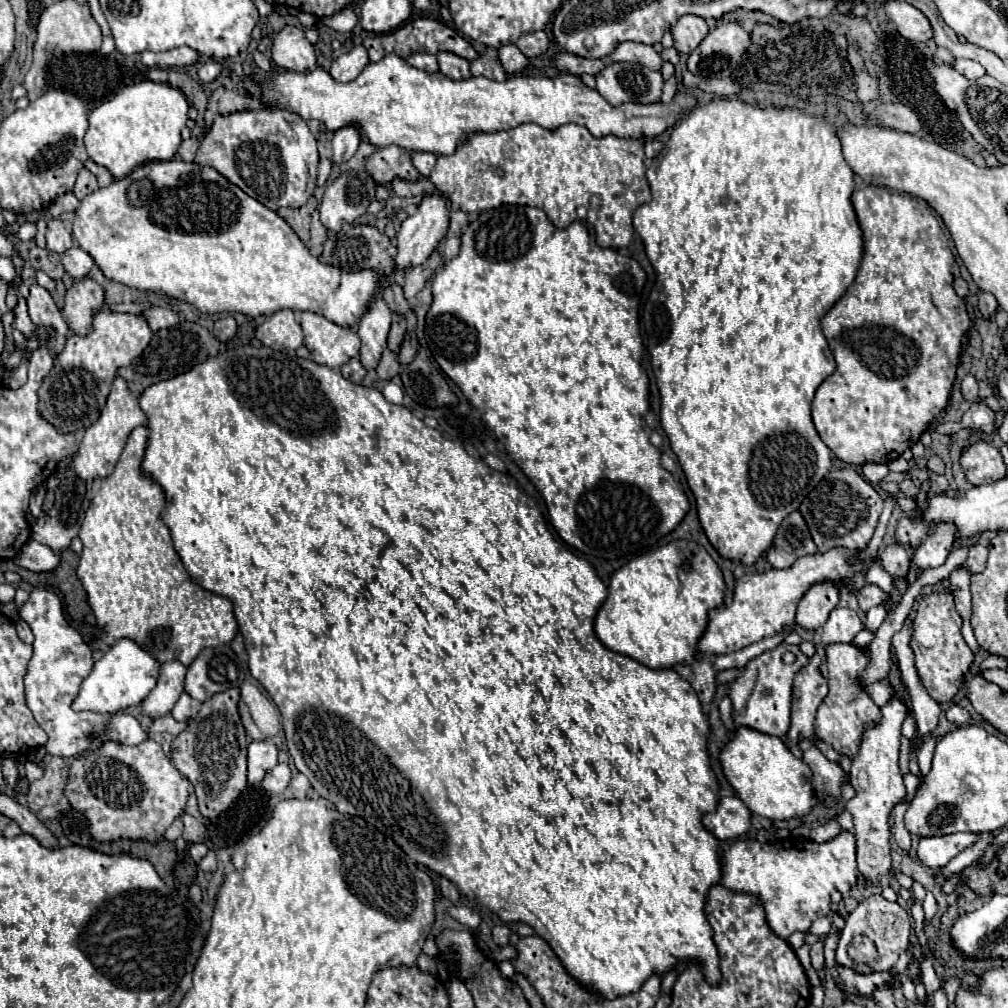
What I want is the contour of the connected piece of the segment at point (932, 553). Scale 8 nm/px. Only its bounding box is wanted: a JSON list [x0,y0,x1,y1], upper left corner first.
[908,524,954,584]

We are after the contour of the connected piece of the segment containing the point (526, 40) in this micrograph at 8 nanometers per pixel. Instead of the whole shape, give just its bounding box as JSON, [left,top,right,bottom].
[516,32,550,56]

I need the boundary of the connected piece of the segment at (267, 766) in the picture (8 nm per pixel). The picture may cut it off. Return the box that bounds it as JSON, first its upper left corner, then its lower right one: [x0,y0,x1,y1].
[248,740,278,785]

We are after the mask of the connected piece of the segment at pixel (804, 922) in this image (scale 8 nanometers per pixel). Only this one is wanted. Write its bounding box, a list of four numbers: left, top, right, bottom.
[722,832,856,938]

